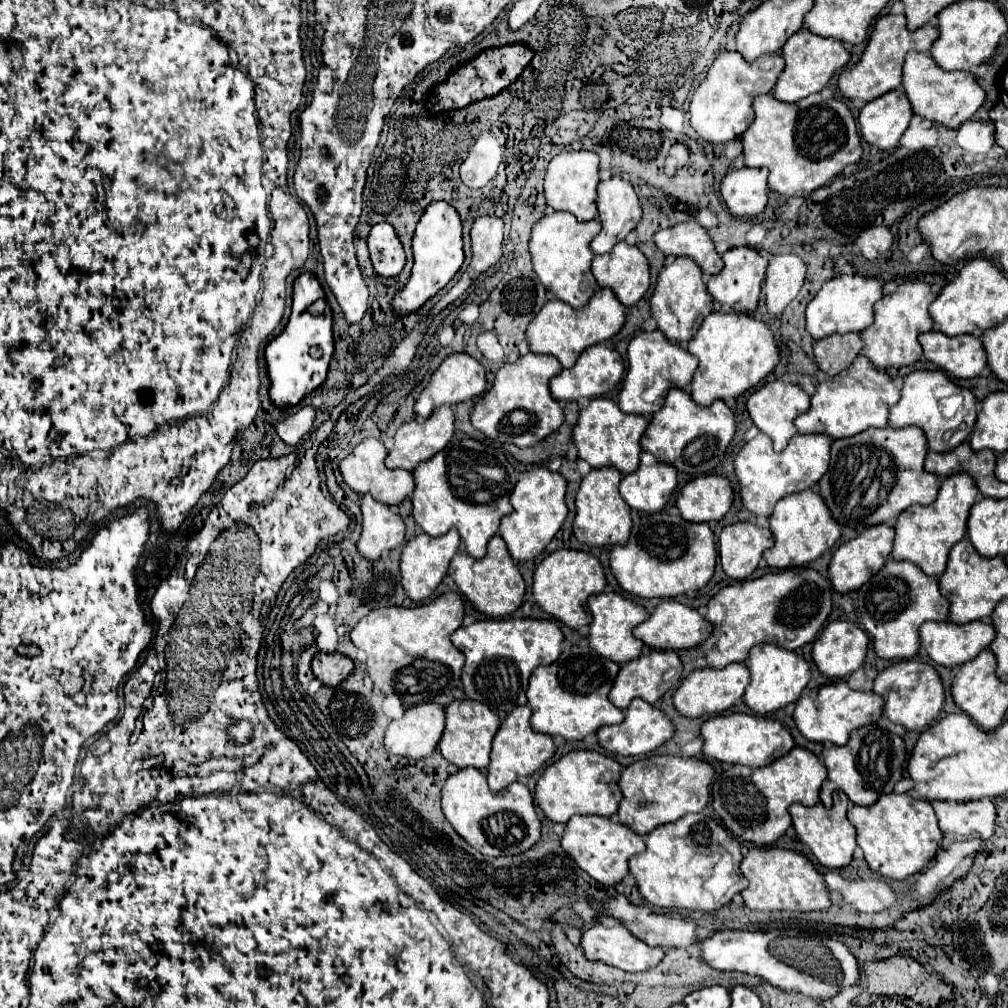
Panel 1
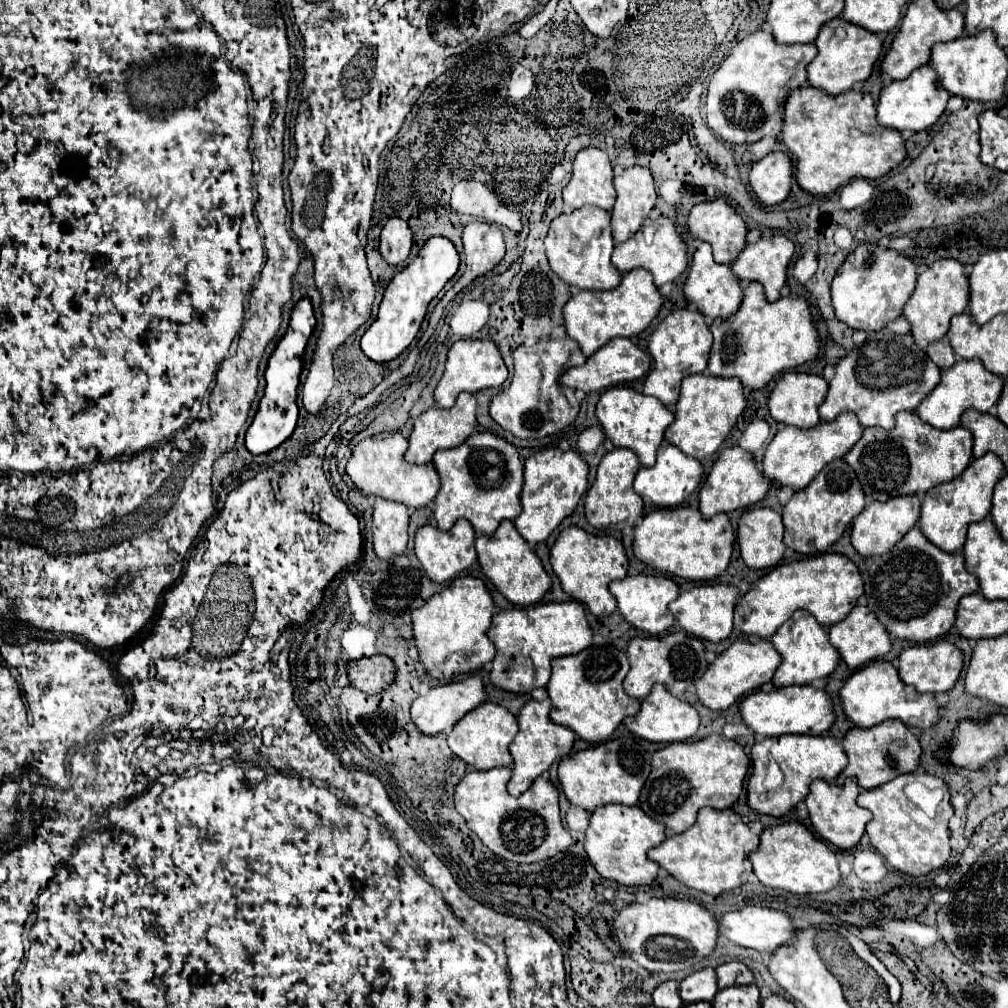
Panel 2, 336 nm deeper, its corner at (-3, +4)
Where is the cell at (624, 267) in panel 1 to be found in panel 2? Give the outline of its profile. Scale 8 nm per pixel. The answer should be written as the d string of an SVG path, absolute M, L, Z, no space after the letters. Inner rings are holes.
M658 217L658 219L648 219L642 225L642 231L638 231L634 237L630 237L626 243L620 243L614 247L612 253L612 265L620 271L620 273L628 273L636 267L642 267L646 271L652 273L654 277L654 285L662 287L668 281L674 281L680 273L684 273L686 265L688 265L688 255L686 255L686 245L680 239L674 223L666 217Z

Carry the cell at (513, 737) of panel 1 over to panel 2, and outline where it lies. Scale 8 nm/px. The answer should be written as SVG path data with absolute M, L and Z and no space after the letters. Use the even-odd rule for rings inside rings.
M550 699L544 701L528 701L520 715L518 715L518 735L514 737L514 741L510 743L510 753L514 757L514 767L512 767L512 779L508 783L508 791L510 795L522 795L536 777L540 777L544 771L548 771L548 767L556 761L562 759L570 753L572 743L574 743L574 735L568 727L556 725L550 721L548 713L550 713Z

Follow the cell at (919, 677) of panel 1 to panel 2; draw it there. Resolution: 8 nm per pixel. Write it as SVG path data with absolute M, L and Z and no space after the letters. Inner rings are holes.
M936 641L926 645L912 645L902 649L898 657L898 673L906 685L914 685L920 693L948 693L962 671L962 653L948 641Z

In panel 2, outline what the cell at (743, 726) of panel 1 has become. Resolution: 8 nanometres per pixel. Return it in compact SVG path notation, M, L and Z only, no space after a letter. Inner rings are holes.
M790 685L784 689L772 689L770 693L754 691L740 701L740 715L746 727L762 737L778 735L822 735L834 721L832 701L822 689L812 685Z

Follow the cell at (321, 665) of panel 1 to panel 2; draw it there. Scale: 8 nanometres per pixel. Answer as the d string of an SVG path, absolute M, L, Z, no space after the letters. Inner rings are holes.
M386 655L362 657L348 663L348 681L364 693L380 693L392 683L394 663Z

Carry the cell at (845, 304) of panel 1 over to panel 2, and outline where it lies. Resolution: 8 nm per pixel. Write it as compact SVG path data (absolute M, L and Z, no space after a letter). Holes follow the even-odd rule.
M858 245L832 281L832 307L836 319L852 329L880 331L902 313L904 303L914 291L916 277L916 263L908 257L890 249L880 249L878 245Z

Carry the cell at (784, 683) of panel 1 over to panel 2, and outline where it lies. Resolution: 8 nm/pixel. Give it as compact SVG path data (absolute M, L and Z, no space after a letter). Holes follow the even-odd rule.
M796 611L782 627L778 627L778 631L772 635L770 643L780 651L780 657L782 657L782 663L776 669L774 679L772 679L776 689L790 687L790 685L816 683L816 681L828 677L840 659L838 651L830 645L824 627L814 619L814 615L810 615L810 611Z

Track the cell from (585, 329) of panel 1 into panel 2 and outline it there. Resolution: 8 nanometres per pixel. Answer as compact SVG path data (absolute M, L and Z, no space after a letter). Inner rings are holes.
M632 269L612 291L580 291L572 295L564 307L566 335L580 345L586 357L590 357L614 337L632 337L644 331L660 311L662 301L652 275L644 269Z

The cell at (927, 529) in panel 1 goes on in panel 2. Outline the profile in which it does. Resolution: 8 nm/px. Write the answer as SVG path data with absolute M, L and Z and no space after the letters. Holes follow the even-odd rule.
M986 453L984 457L972 459L972 463L960 477L926 491L922 497L922 513L918 521L918 527L924 533L924 537L946 553L960 553L968 525L972 521L982 521L990 513L992 489L1002 475L1004 475L1002 461L998 461L996 455Z

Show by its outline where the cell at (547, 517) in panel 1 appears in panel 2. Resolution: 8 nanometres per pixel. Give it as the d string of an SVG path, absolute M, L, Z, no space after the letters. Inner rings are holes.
M558 447L534 453L524 463L524 487L520 495L522 513L514 519L518 533L530 543L542 543L578 505L588 487L588 465L576 451L560 451Z

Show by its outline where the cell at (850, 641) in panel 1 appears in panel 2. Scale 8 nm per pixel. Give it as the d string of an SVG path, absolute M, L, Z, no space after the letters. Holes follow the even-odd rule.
M856 605L844 621L830 627L830 643L850 669L882 659L892 649L888 631L864 605Z

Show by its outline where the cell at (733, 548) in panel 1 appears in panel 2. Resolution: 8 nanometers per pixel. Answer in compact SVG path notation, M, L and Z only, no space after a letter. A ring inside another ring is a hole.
M754 507L738 521L738 547L750 569L768 569L778 565L786 549L782 537L782 517L774 509Z

